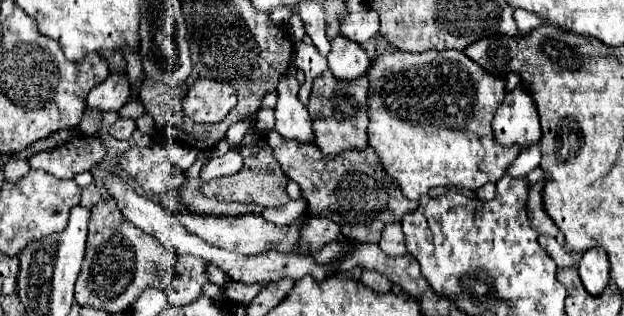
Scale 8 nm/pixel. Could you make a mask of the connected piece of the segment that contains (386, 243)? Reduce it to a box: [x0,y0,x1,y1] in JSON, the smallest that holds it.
[379,224,405,256]

